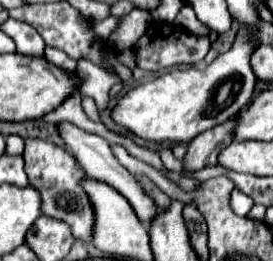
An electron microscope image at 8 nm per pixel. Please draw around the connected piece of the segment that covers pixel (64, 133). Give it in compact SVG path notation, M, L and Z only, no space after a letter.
M59 122L59 124L57 124L57 132L59 132L59 136L63 138L63 142L67 144L67 150L75 156L75 160L77 160L77 162L81 164L81 168L87 172L87 176L89 176L91 180L97 180L97 182L103 182L103 184L109 184L111 188L115 188L123 198L129 200L129 204L133 206L137 218L139 218L145 226L151 226L153 218L159 214L159 208L155 206L153 198L143 190L143 186L137 182L137 178L135 178L125 166L121 166L121 164L117 162L117 158L113 156L113 152L111 152L111 148L109 148L107 140L103 140L103 138L97 136L97 134L85 132L85 130L77 128L77 126L71 124L71 122Z

